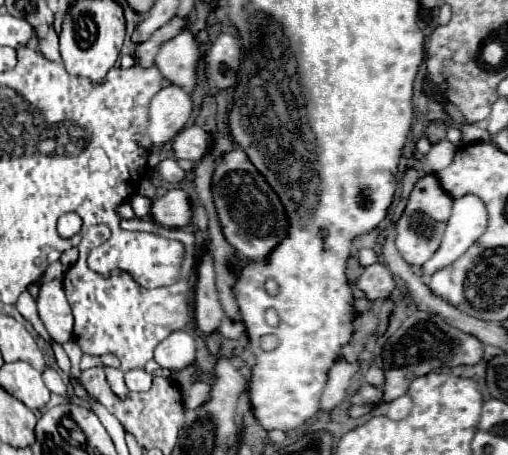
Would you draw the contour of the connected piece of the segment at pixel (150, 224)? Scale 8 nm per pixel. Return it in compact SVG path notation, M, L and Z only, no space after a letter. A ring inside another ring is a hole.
M122 219L120 226L128 231L150 231L168 239L178 239L186 247L186 259L184 259L182 277L178 279L178 283L168 285L168 287L146 289L146 287L140 287L136 281L132 281L132 277L126 273L114 273L108 279L104 279L98 273L88 269L86 265L88 253L110 237L110 229L106 225L92 225L82 235L82 241L78 245L78 251L80 251L78 261L64 275L64 293L68 297L68 303L74 315L74 341L86 355L100 357L106 353L114 353L120 359L118 369L104 367L104 371L106 371L106 381L110 389L114 391L114 395L124 399L128 395L124 373L130 369L144 369L144 365L154 355L154 347L162 339L166 339L172 331L184 329L192 317L190 277L196 269L196 239L194 239L194 233L188 229L162 227L154 223L152 219Z

